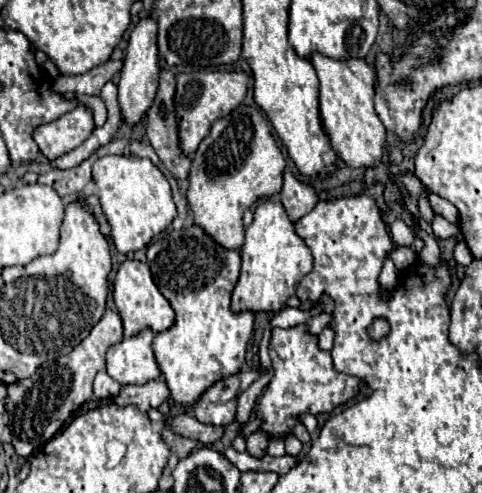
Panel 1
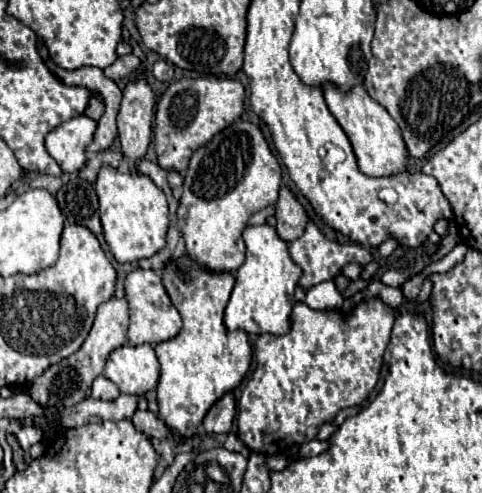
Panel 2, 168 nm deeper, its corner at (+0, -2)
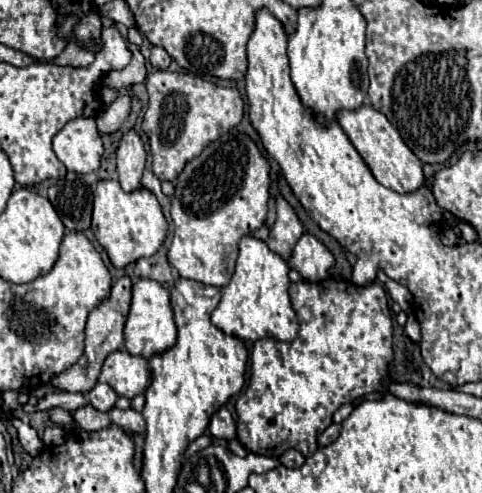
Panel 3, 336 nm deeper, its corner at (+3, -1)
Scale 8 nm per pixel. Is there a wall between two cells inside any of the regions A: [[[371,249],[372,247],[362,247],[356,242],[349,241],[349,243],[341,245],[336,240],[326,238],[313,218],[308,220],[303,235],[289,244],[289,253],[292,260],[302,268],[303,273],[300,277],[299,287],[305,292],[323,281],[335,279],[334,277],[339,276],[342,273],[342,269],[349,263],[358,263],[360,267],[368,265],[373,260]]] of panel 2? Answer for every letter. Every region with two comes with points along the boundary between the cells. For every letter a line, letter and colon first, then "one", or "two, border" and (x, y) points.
A: one

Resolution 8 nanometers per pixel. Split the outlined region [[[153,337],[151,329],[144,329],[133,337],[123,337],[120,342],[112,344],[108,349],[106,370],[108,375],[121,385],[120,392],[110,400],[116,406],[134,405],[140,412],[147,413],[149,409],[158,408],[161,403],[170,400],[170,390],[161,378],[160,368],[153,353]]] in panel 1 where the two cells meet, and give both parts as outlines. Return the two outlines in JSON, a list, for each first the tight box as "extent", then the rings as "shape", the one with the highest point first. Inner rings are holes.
[{"extent":[106,329,161,386],"shape":[[[144,329],[133,337],[123,337],[120,342],[112,344],[106,354],[106,370],[112,379],[118,381],[121,386],[143,385],[154,379],[161,378],[160,368],[156,364],[153,353],[154,334],[151,329]]]},{"extent":[110,378,170,413],"shape":[[[158,378],[143,385],[121,386],[120,392],[110,401],[118,407],[134,405],[140,412],[147,413],[167,400],[170,400],[170,390],[163,378]]]}]

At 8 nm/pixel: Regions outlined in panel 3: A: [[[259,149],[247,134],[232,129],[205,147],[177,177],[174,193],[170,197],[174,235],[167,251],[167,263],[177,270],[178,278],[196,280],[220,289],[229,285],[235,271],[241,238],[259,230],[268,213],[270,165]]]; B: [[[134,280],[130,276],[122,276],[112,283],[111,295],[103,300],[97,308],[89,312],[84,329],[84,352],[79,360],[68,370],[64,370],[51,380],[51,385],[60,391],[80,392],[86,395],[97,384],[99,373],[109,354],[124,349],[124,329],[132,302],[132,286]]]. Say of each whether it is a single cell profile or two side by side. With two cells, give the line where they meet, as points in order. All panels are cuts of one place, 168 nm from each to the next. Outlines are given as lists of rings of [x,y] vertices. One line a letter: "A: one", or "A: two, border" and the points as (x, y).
A: one
B: one

